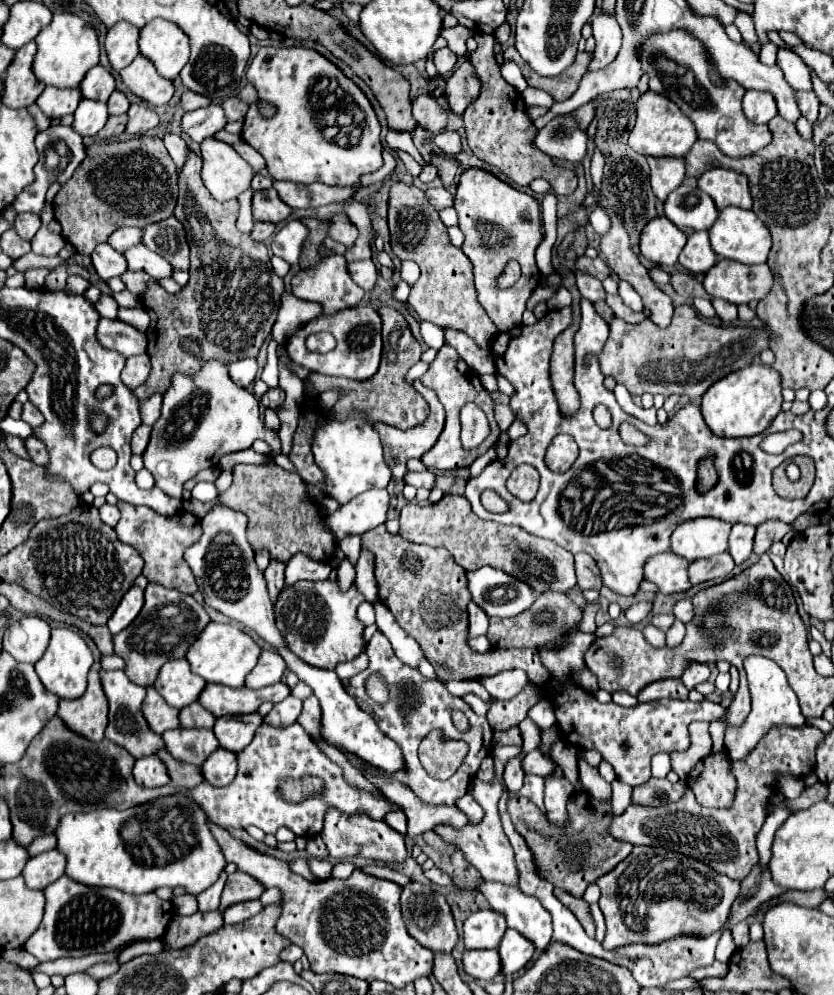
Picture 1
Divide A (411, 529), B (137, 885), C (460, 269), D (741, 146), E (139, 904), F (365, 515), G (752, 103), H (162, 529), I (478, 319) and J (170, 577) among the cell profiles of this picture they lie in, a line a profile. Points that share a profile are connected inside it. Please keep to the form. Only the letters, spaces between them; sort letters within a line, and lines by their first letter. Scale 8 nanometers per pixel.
A
B
C I
D
E
F
G
H J

